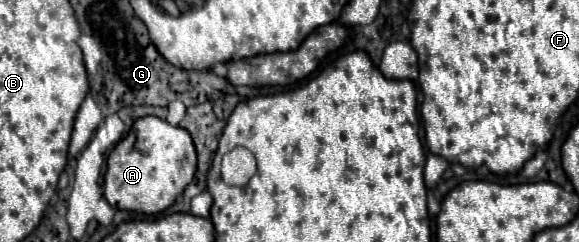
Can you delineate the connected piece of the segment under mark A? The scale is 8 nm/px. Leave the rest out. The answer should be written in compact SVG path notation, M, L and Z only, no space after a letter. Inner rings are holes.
M144 116L134 122L132 132L116 144L106 160L104 174L104 198L112 208L160 214L170 208L196 174L196 150L190 134L180 126L170 126L156 116ZM140 140L140 150L136 148Z

